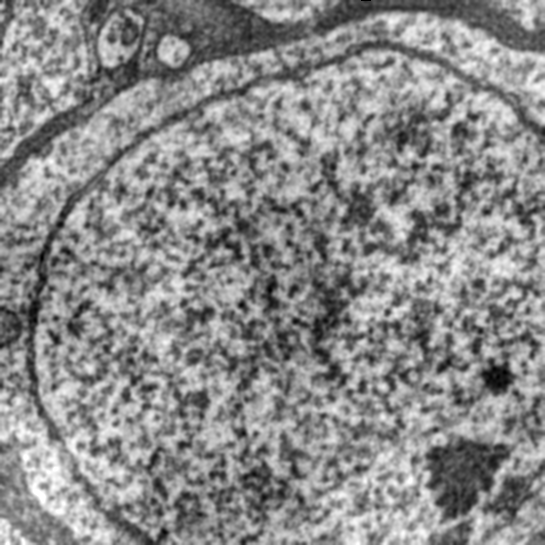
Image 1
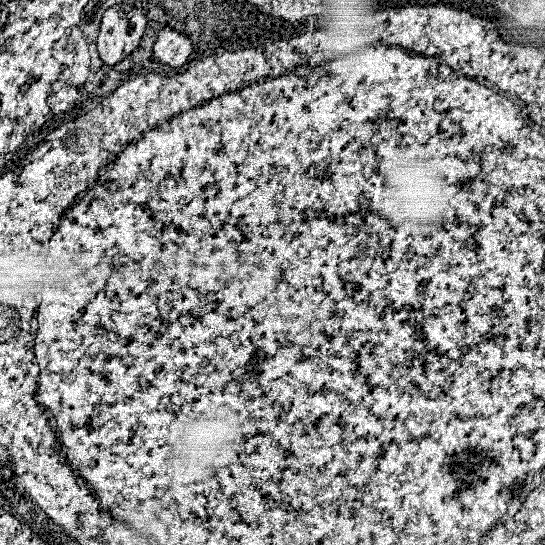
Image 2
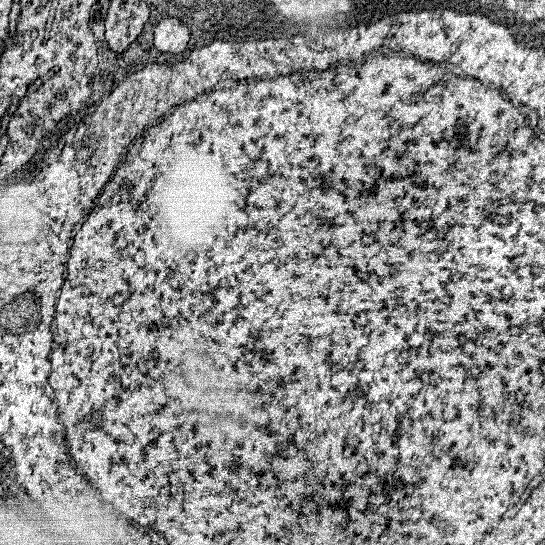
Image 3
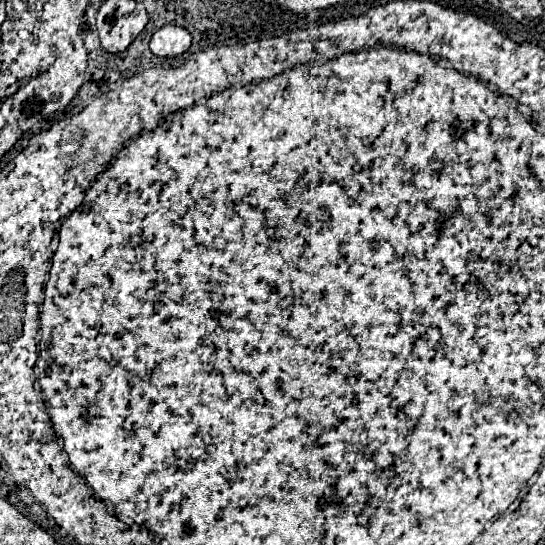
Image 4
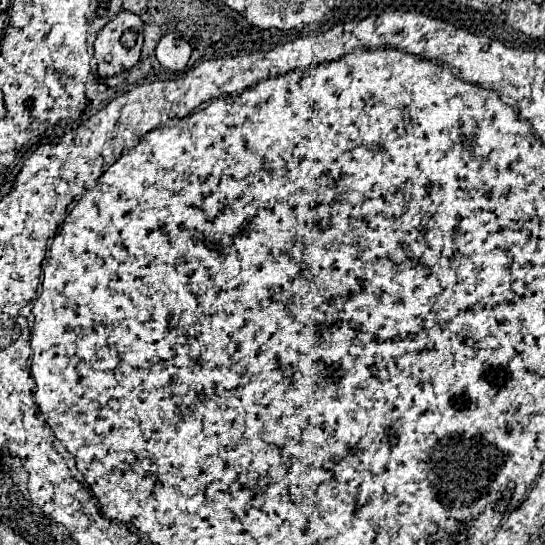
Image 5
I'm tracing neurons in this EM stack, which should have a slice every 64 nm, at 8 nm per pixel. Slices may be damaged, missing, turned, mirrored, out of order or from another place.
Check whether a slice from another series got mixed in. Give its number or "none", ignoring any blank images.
none

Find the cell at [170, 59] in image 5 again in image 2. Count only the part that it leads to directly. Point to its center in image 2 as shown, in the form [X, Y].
[172, 49]

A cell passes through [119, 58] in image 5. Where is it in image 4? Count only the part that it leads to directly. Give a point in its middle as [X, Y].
[120, 21]

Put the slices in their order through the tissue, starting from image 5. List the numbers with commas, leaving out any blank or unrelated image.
5, 1, 2, 3, 4

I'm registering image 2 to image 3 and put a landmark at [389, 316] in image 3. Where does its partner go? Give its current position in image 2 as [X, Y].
[386, 324]

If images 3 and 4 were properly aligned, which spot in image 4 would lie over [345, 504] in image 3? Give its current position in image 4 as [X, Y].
[343, 501]

